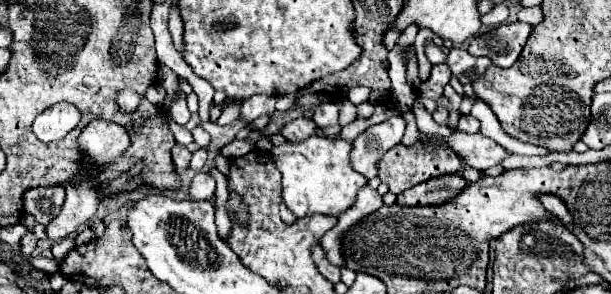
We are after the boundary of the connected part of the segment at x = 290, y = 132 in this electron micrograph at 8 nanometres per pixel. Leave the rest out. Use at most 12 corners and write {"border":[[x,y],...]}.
{"border":[[305,117],[285,123],[279,133],[287,141],[303,141],[315,133]]}

